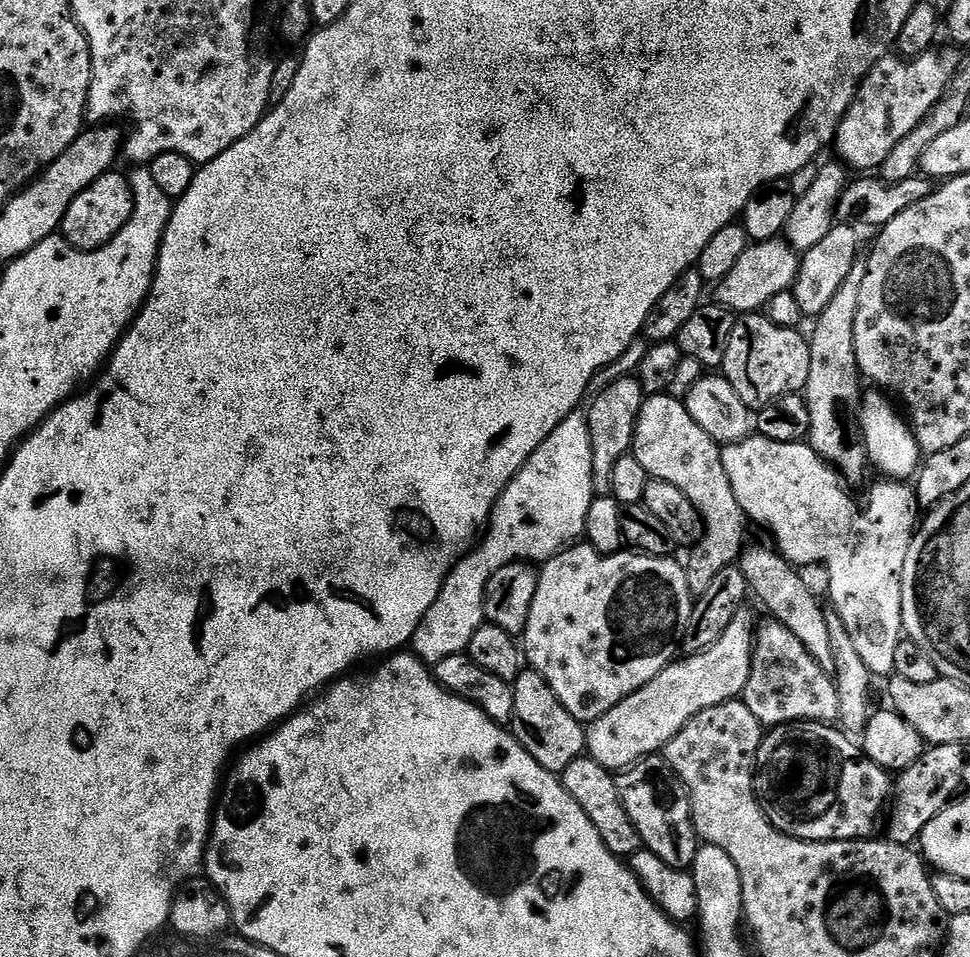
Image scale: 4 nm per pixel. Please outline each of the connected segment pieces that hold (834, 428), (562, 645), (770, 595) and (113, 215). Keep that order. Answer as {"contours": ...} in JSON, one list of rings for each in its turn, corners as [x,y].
{"contours":[[[[856,259],[850,274],[846,274],[846,282],[838,286],[838,294],[830,300],[830,306],[815,317],[816,329],[808,340],[810,378],[802,393],[810,410],[810,434],[806,443],[831,464],[849,485],[862,483],[864,475],[870,472],[868,451],[860,426],[865,389],[860,388],[862,377],[854,350],[854,322],[858,318],[858,298],[862,294],[867,269],[867,259]]],[[[587,542],[569,546],[543,561],[538,590],[534,590],[534,606],[530,606],[530,622],[526,622],[522,637],[522,651],[527,667],[546,678],[550,690],[558,694],[558,702],[574,718],[582,722],[602,718],[606,710],[614,710],[618,702],[646,686],[677,659],[694,603],[684,569],[685,565],[676,558],[646,556],[632,550],[604,555]]],[[[745,547],[738,557],[738,567],[746,578],[749,593],[764,603],[767,615],[771,619],[782,622],[790,634],[795,634],[802,641],[802,646],[810,650],[810,658],[822,666],[829,674],[834,673],[834,653],[830,647],[830,626],[826,626],[828,612],[816,601],[814,593],[808,589],[808,584],[799,576],[797,569],[788,561],[782,559],[775,547],[752,548]]],[[[110,170],[102,174],[74,202],[70,202],[70,210],[66,210],[66,218],[60,224],[63,239],[74,248],[85,252],[94,252],[109,244],[119,232],[128,225],[134,214],[134,190],[130,186],[127,175],[122,171]]]]}

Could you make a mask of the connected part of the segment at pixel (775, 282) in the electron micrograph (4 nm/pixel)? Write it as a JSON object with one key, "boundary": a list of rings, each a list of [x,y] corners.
{"boundary":[[[784,238],[749,243],[746,254],[738,258],[734,270],[715,285],[715,303],[721,308],[729,308],[733,314],[756,314],[767,309],[774,294],[787,292],[795,285],[801,259],[801,253]]]}

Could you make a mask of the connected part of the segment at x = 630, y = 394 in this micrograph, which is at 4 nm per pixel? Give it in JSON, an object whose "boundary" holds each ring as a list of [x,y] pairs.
{"boundary":[[[635,375],[618,378],[606,390],[595,393],[586,408],[586,419],[592,439],[592,461],[594,462],[594,490],[597,497],[611,497],[614,466],[620,458],[632,450],[632,437],[636,435],[636,423],[645,402],[645,394]]]}

